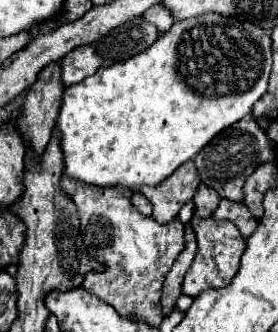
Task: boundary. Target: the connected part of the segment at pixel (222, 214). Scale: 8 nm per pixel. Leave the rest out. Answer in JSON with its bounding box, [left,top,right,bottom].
[213,200,257,240]

